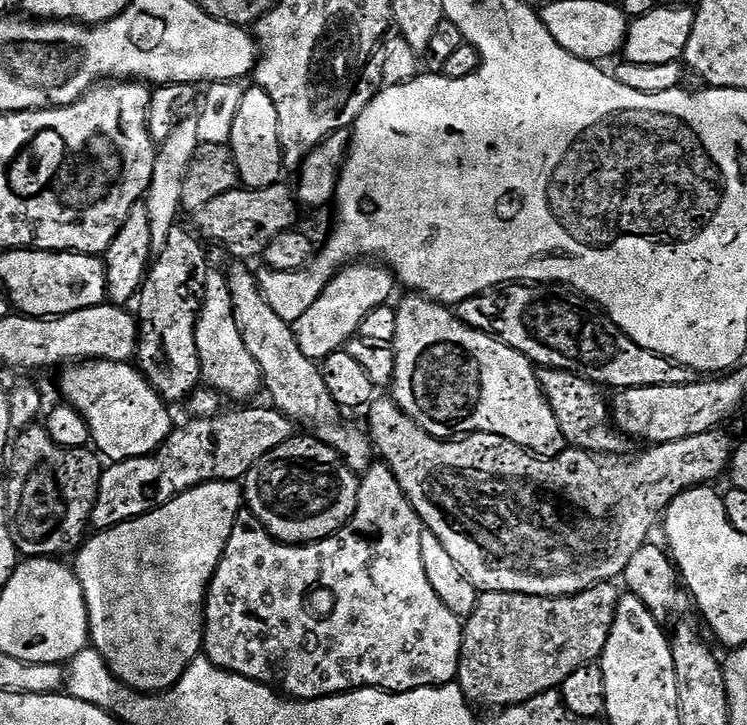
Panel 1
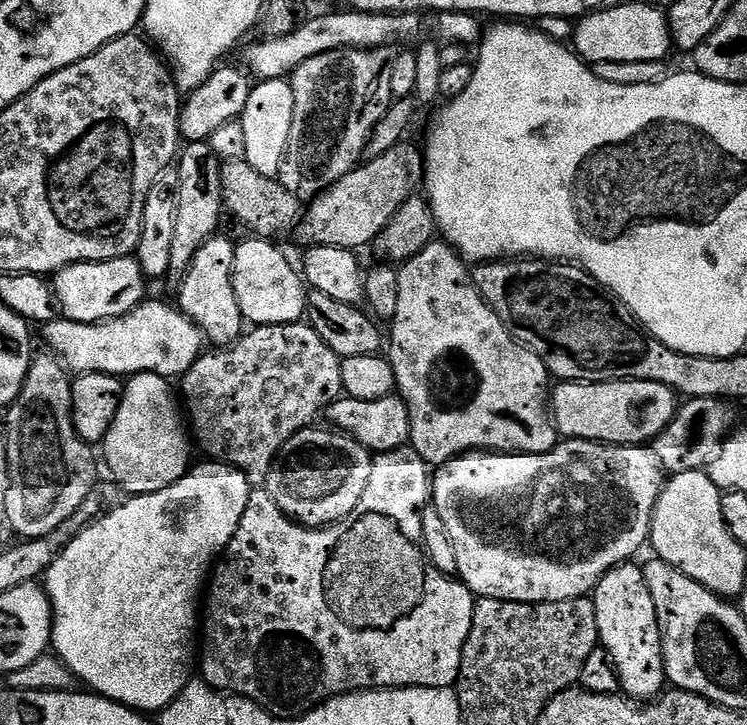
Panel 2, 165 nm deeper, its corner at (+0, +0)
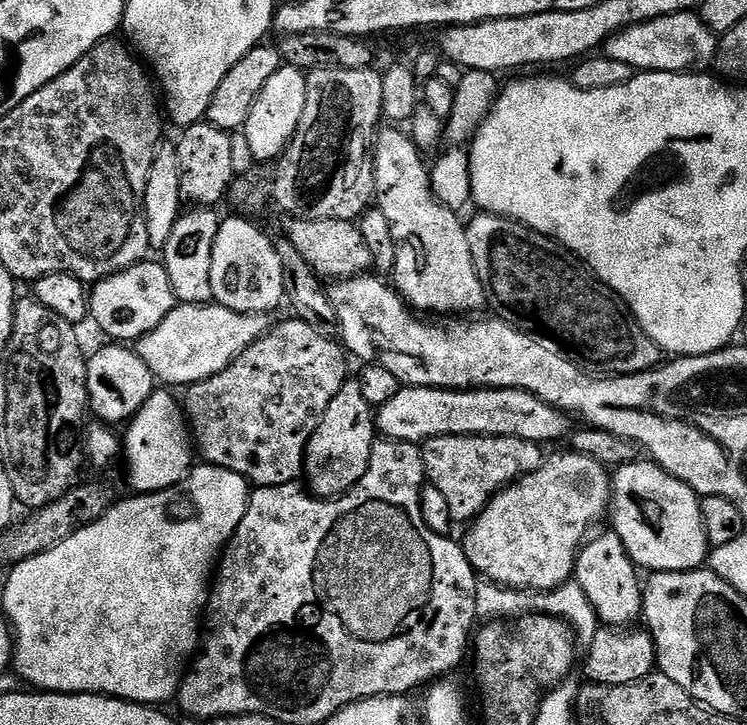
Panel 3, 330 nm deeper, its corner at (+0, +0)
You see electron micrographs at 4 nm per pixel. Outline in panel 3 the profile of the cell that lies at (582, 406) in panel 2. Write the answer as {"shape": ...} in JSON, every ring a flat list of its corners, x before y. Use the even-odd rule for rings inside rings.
{"shape":[[404,386,376,412,381,437,417,446,439,436,501,436,548,446,551,440,560,440,564,435,565,439,569,435,568,420,569,413,517,388,453,390]]}

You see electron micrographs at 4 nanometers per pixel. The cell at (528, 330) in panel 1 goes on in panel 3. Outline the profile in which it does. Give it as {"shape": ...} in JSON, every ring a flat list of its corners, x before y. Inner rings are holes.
{"shape":[[476,214,476,217,466,224,468,230,468,241,470,242,470,258,474,258,474,270,478,274,478,282,482,282,482,290,487,307,493,308,495,319,504,320,510,326,514,326,520,332,525,332,528,336,535,336,538,340,543,340,549,348,556,351,574,361,578,367,586,372,593,373,598,376,629,376,630,374,642,374,649,372,655,368,659,368,665,363,666,353,663,348,659,348,654,342,654,338,650,338,650,334,646,334,646,330,642,330,640,323,633,318,632,312,628,305,624,303,618,293,610,290,610,286,606,286,600,280,597,280,585,265,581,264,571,252,565,252,555,240,544,236,534,229,528,228,519,220,510,220,506,216,494,216,491,214]]}

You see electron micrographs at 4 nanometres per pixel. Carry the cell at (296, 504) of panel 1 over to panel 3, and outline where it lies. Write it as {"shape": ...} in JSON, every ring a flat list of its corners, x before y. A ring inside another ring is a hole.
{"shape":[[349,378,342,390,334,394,330,406,326,406,326,414,322,414,322,422,304,451,302,476,308,479,308,491,321,498,335,498,349,492,362,474,366,474,377,439,376,412,362,395,359,379]]}

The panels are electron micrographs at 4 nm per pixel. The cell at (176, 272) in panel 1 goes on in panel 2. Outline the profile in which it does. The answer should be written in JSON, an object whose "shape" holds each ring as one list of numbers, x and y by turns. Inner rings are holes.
{"shape":[[199,140,193,144,185,143,178,152,178,218,174,218,174,234,170,238,170,254,168,255,168,272,183,277,189,262,194,258,205,242,217,235,222,216,222,201,220,199,220,157,214,154,211,143]]}

